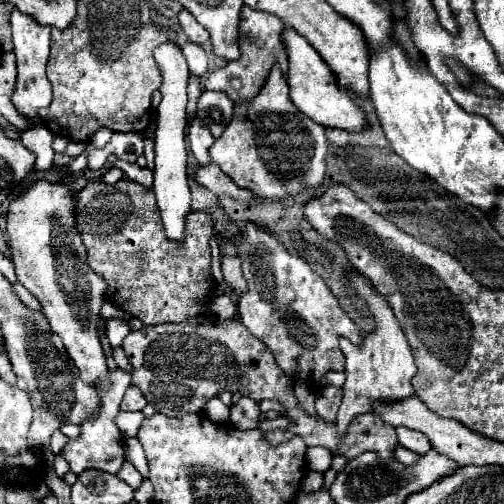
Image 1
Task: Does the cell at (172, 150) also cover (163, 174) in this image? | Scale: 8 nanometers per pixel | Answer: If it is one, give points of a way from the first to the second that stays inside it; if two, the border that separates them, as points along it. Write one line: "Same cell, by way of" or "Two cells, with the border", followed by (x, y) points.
Same cell, by way of (170, 162)

